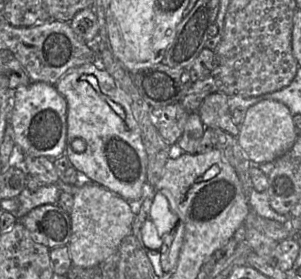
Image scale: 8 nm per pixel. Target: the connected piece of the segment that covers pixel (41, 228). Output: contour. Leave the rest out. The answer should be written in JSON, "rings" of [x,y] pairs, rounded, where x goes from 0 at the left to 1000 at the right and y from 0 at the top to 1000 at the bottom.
{"rings":[[[186,731],[113,746],[66,792],[103,853],[163,892],[226,878],[236,853],[233,771]]]}

